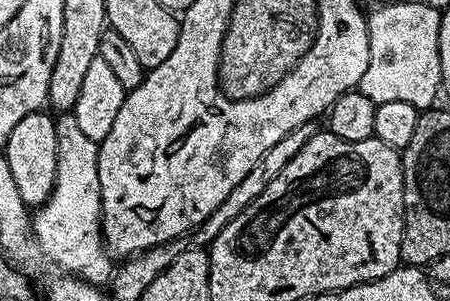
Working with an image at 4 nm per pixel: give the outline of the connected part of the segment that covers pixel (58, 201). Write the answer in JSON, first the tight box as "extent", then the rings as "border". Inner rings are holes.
{"extent":[31,113,114,285],"border":[[[71,113],[56,119],[58,169],[52,195],[31,216],[35,246],[64,273],[79,275],[87,283],[104,285],[111,280],[114,259],[104,246],[100,229],[99,146],[82,129]],[[113,262],[113,263],[112,263]]]}

